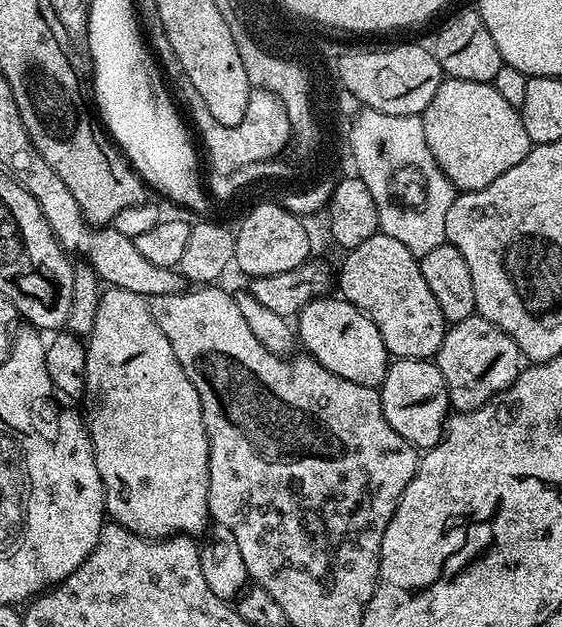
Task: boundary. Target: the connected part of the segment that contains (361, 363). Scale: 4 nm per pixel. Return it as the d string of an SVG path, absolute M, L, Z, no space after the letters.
M324 296L310 302L297 315L297 338L306 353L317 359L329 372L353 380L353 384L362 386L383 385L387 374L389 355L377 332L377 324L369 320L352 302L344 302L342 297Z

